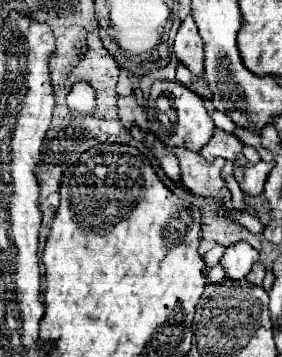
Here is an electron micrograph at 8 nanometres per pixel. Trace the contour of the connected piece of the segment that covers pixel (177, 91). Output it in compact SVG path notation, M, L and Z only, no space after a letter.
M155 80L145 110L151 122L151 132L155 132L157 138L165 142L165 146L185 146L189 150L199 152L201 146L213 136L215 124L207 114L203 98L179 82Z

